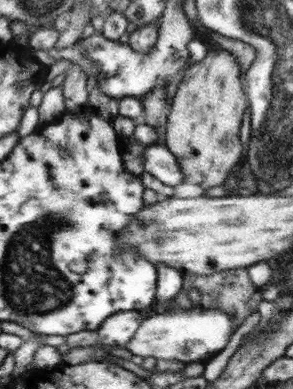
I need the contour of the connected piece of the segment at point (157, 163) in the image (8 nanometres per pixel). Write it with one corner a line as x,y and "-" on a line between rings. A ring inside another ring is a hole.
166,144
147,146
144,161
146,171
167,186
179,186
186,180
178,158

